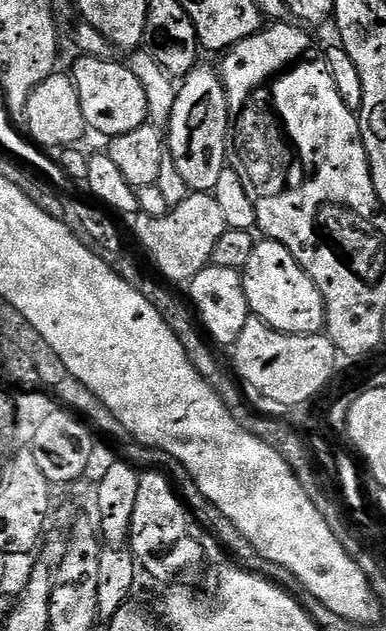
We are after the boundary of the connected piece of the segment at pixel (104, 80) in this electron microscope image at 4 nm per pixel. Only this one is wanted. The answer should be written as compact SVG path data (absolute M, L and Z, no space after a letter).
M109 57L82 59L72 69L74 87L80 96L80 108L84 108L84 120L91 131L103 134L106 140L124 136L124 132L136 132L136 128L147 125L148 96L144 96L144 84L136 80L129 65L110 62Z

